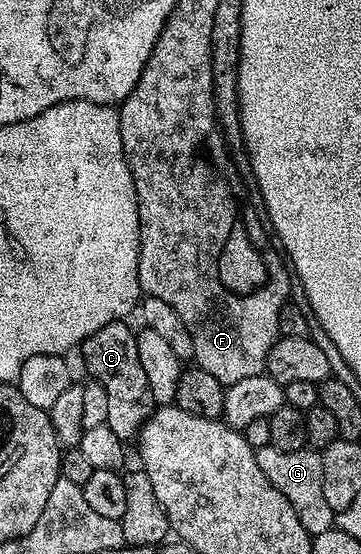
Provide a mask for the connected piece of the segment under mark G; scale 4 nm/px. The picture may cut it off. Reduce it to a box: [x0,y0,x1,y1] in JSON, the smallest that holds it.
[255,444,336,535]

